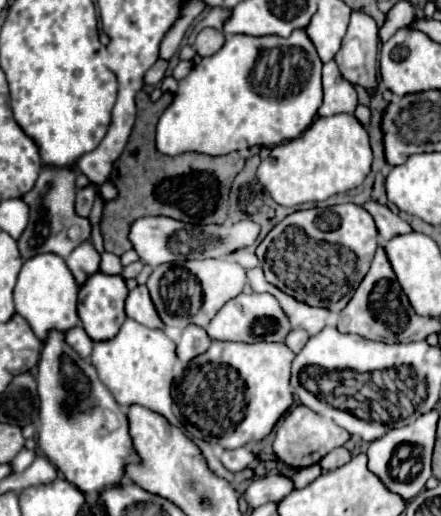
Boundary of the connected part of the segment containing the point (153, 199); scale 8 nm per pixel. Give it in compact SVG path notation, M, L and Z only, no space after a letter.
M140 94L136 96L136 108L138 116L132 134L128 138L128 144L120 160L116 162L110 174L110 182L118 188L118 198L104 204L102 222L100 222L104 250L116 256L122 256L126 250L132 248L130 240L124 238L124 232L128 232L130 224L138 216L170 216L174 220L188 224L222 224L228 212L228 194L232 180L244 168L244 160L238 156L238 152L226 156L206 156L190 152L174 158L160 154L154 146L154 134L162 108L158 108L156 104L144 106Z

